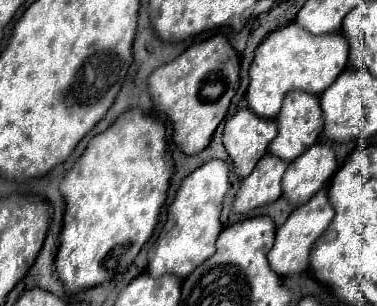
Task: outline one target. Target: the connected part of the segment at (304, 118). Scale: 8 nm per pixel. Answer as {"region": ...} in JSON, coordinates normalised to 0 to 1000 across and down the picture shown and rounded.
{"region":[[[764,301],[732,405],[737,444],[711,477],[711,497],[775,529],[812,497],[812,484],[833,477],[854,438],[854,359],[844,314]]]}

